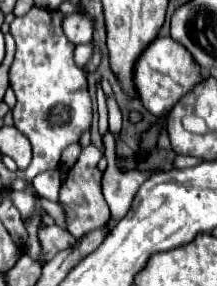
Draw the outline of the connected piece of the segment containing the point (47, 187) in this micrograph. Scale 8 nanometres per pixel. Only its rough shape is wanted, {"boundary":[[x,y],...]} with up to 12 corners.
{"boundary":[[43,172],[31,184],[41,196],[57,202],[59,174]]}

